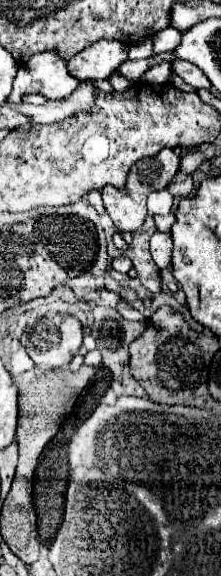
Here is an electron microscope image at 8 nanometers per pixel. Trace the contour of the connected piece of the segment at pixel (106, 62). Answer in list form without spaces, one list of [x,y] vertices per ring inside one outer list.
[[[101,39],[81,51],[77,57],[73,57],[67,63],[67,69],[77,79],[109,79],[117,67],[127,61],[127,45],[113,41],[113,39]]]

